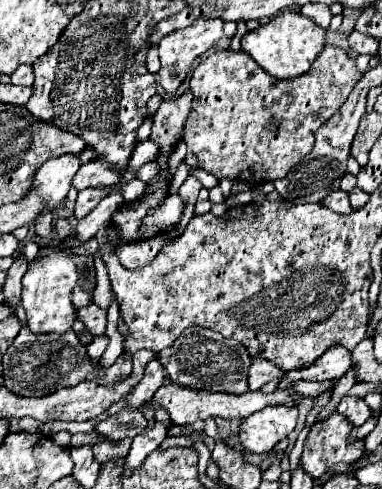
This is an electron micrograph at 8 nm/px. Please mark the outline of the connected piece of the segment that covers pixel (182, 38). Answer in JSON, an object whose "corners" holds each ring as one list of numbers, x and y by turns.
{"corners":[[198,18,193,25,179,29,167,37,163,37,159,41,159,59,161,59,161,71,159,71,159,79,161,85,165,89,167,95,173,95,177,91,177,87,183,83,185,75,191,71,191,63,203,55,209,47,213,47,223,36,224,21,219,18]]}

